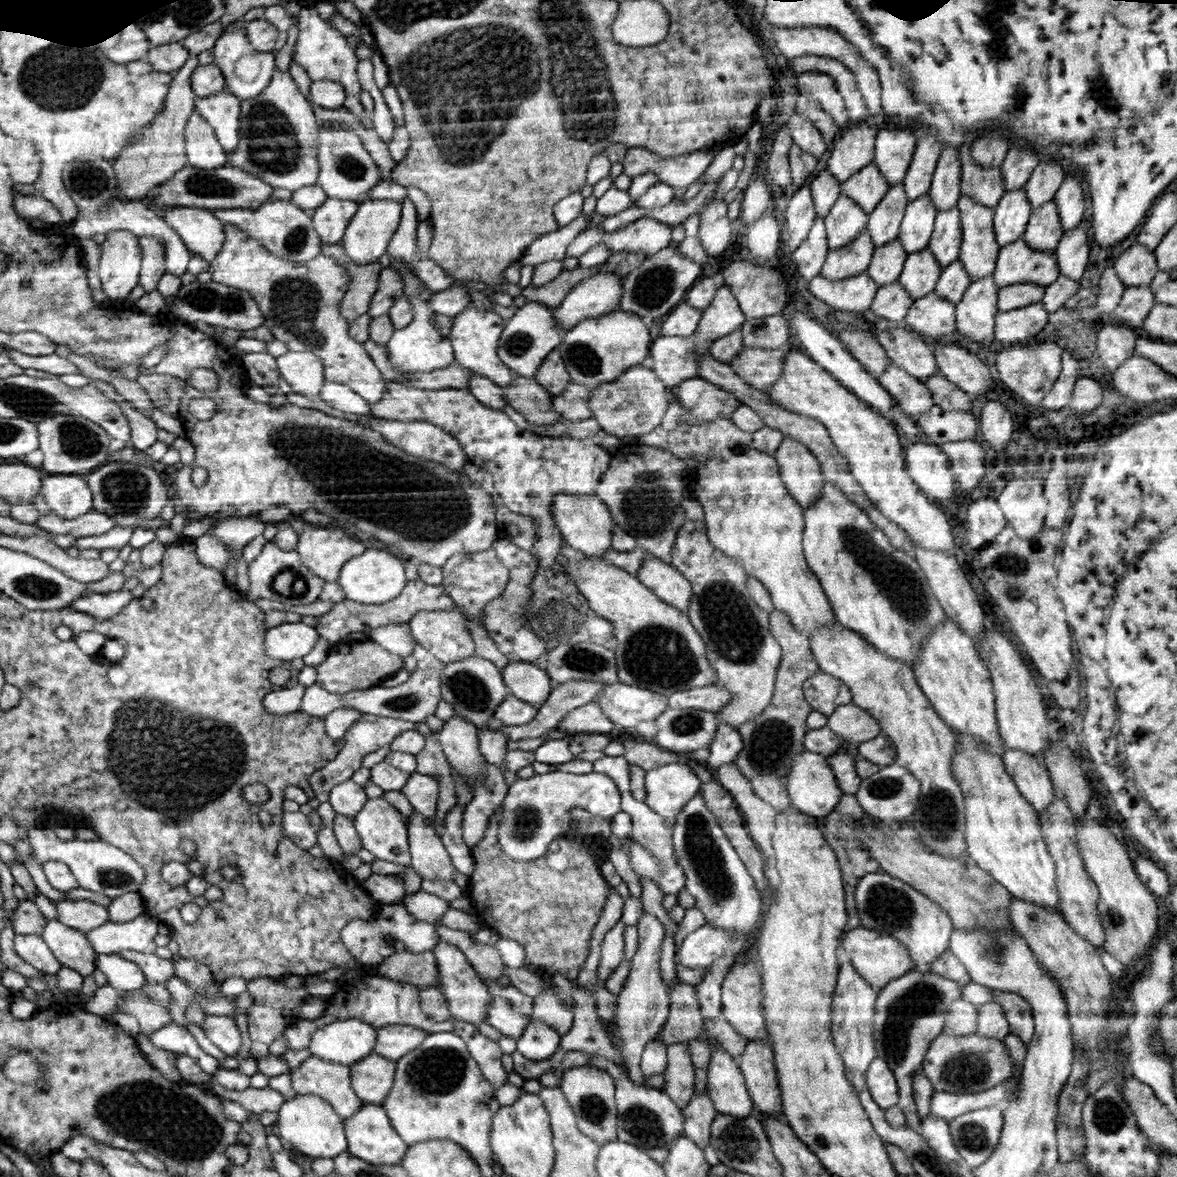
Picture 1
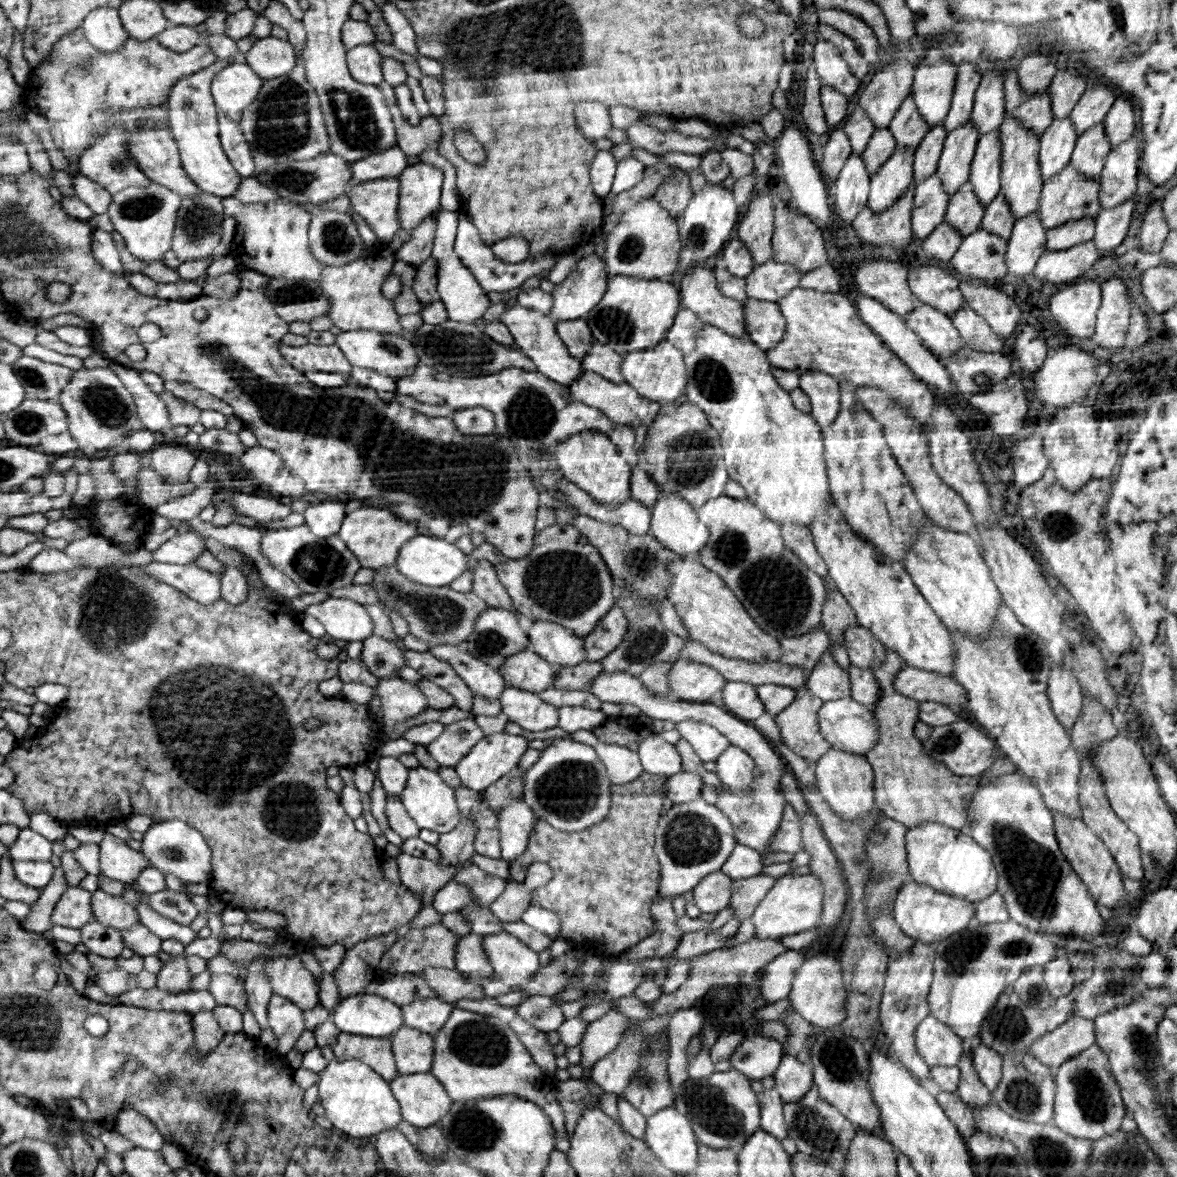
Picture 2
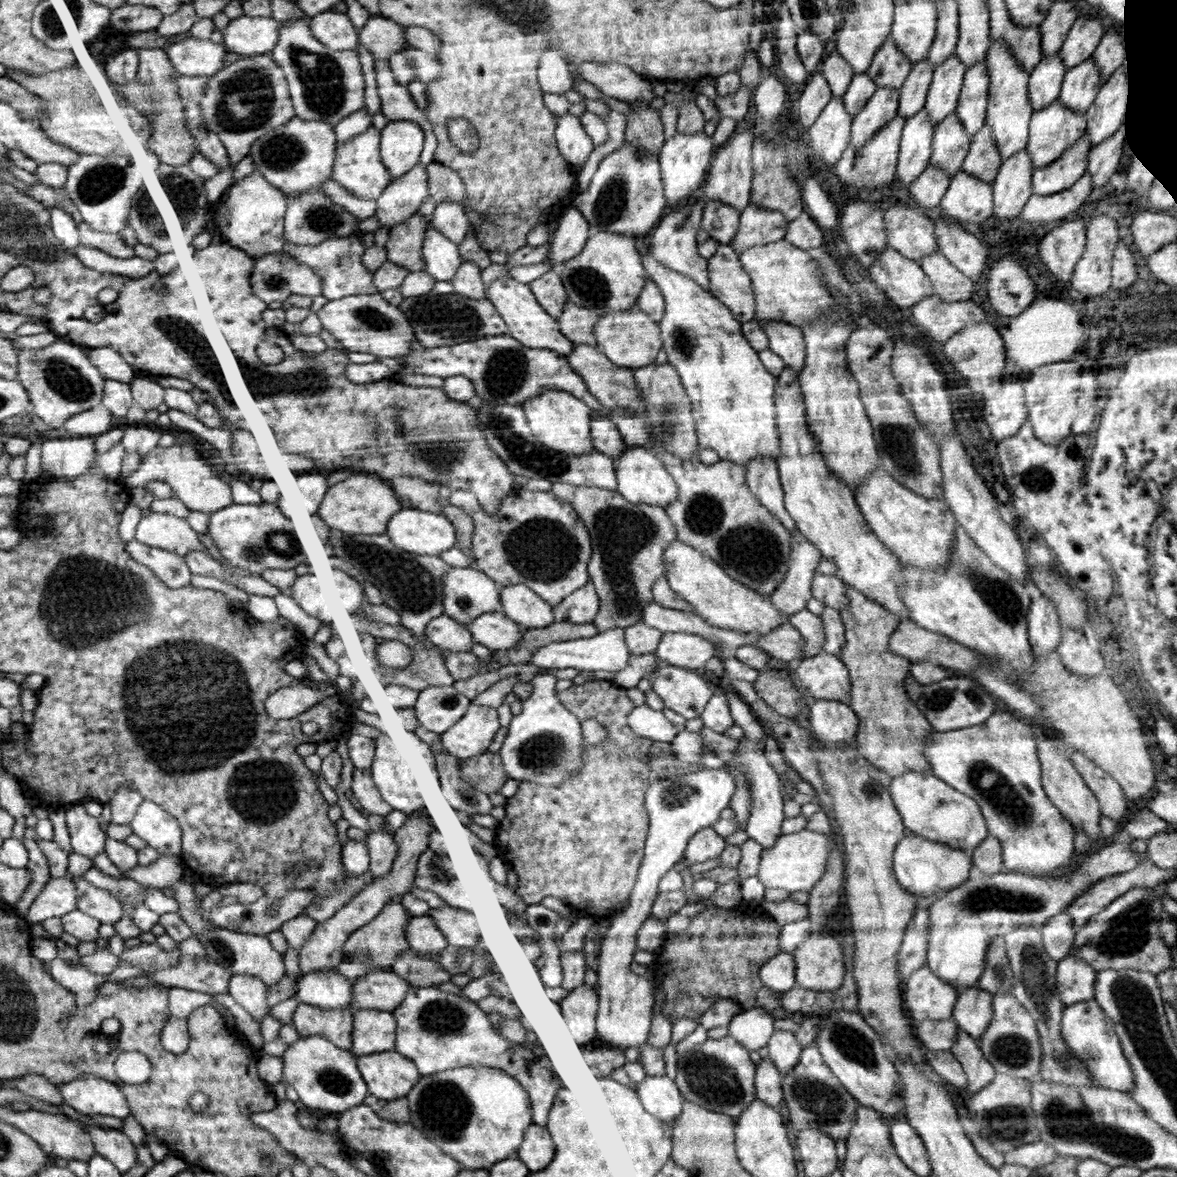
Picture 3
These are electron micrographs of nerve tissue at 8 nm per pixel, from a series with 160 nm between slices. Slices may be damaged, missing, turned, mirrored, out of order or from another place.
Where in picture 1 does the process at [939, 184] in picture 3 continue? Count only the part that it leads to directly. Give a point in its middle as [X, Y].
[893, 303]

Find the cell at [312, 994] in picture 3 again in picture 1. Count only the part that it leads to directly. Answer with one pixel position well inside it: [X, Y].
[345, 1043]

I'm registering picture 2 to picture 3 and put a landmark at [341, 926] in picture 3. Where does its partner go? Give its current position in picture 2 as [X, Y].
[369, 947]

